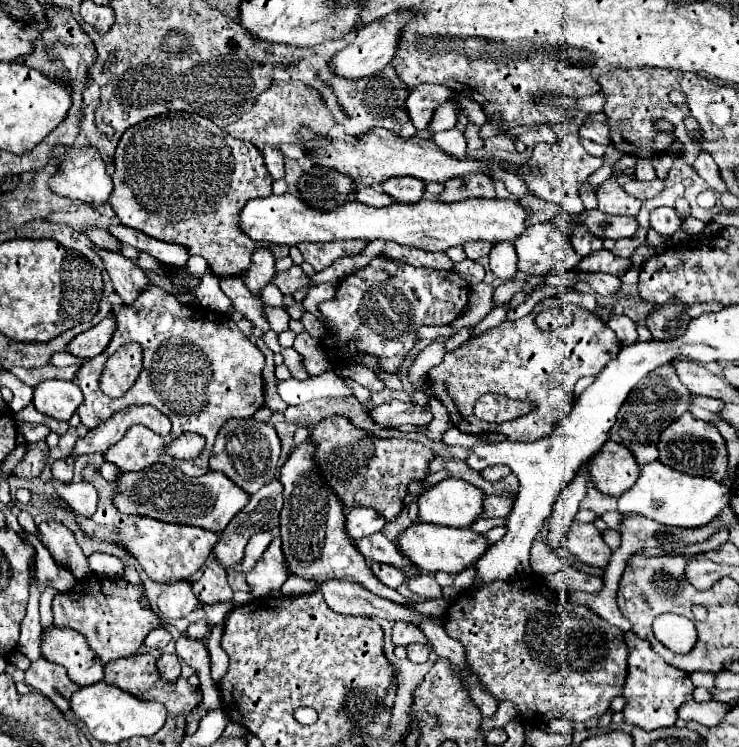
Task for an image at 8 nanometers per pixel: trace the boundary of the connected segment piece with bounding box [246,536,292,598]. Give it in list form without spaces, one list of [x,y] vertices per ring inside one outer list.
[[[276,536],[270,546],[266,548],[264,556],[256,562],[256,566],[246,574],[246,582],[250,586],[252,596],[264,598],[274,590],[280,590],[280,586],[290,578],[288,564],[284,560],[282,552],[282,540]]]

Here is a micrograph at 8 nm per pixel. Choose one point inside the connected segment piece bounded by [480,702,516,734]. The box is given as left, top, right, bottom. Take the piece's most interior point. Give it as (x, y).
(505, 713)

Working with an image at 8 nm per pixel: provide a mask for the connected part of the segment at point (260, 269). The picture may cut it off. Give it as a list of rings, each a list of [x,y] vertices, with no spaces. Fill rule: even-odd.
[[[258,248],[252,254],[252,266],[246,272],[244,284],[256,296],[258,290],[264,288],[268,284],[268,280],[274,276],[274,272],[276,272],[276,258],[274,258],[274,254],[270,254],[268,248]]]

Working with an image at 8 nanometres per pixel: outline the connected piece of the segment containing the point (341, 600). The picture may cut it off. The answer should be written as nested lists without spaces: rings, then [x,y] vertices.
[[[328,580],[318,582],[316,590],[324,596],[328,606],[340,614],[352,614],[352,616],[378,616],[392,622],[412,622],[408,620],[408,612],[400,604],[394,604],[390,600],[384,600],[372,592],[368,592],[358,582],[346,582],[346,580]]]

